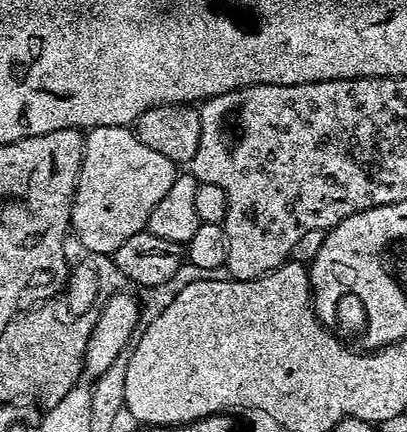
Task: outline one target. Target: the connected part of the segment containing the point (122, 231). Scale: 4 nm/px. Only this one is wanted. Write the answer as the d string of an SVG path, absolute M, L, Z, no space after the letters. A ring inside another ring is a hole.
M91 126L84 134L82 163L80 164L80 172L78 173L78 183L76 184L76 192L74 193L72 212L70 213L70 230L73 237L77 238L80 244L84 244L84 248L88 248L91 255L108 254L113 256L116 248L120 248L120 244L124 244L124 240L129 240L130 237L136 236L139 232L146 229L148 216L152 216L152 208L156 208L156 204L160 204L160 199L166 195L168 188L172 188L172 180L176 180L179 173L179 167L172 160L168 160L168 156L164 156L161 152L155 152L154 149L148 148L148 144L140 144L140 140L135 136L130 126Z

